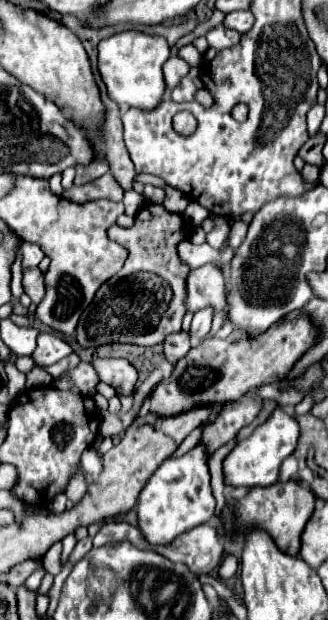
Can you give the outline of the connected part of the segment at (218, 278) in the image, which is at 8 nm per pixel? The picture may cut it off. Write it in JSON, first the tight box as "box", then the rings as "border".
{"box":[186,264,226,312],"border":[[[204,264],[188,274],[186,280],[186,308],[198,312],[204,304],[212,304],[216,310],[226,306],[224,300],[224,272],[218,264]]]}

